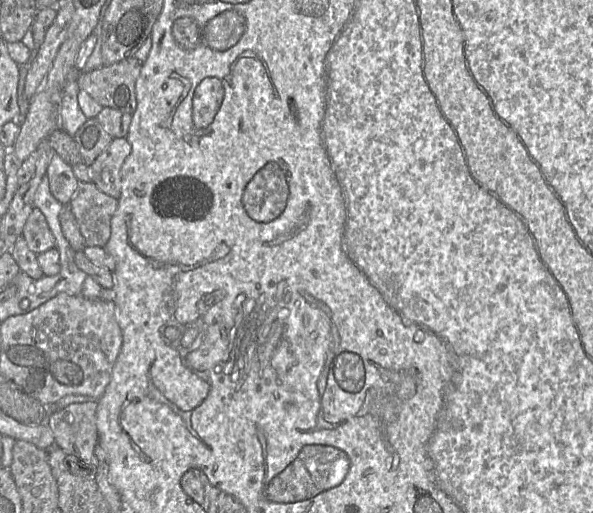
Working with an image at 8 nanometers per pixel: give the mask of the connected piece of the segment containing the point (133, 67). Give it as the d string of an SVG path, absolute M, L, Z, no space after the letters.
M136 57L104 65L91 72L81 72L77 82L97 103L133 114L137 107L136 81L142 63Z

